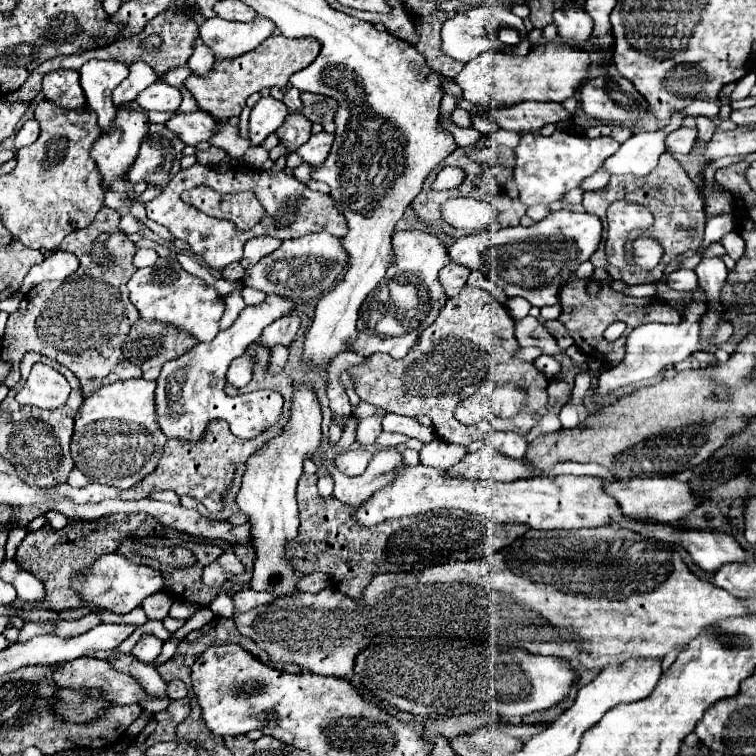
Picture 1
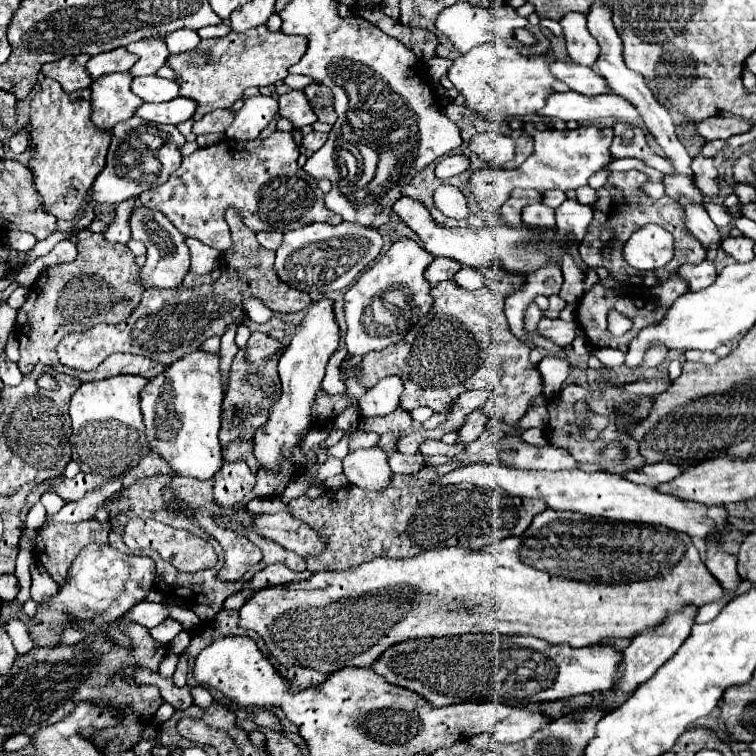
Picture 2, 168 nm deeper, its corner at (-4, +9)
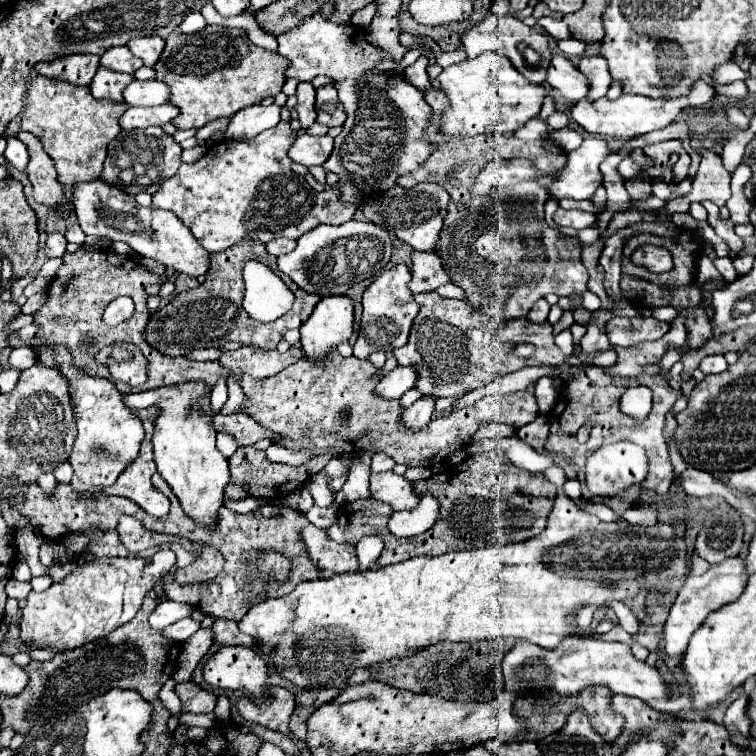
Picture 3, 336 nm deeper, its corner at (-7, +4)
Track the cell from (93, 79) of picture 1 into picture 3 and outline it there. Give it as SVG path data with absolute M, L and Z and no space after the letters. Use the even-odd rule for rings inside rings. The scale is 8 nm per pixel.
M125 45L109 49L107 53L103 53L101 55L101 63L107 69L121 71L121 73L135 73L139 67L143 67L143 61L139 61L137 57L133 57L133 53Z

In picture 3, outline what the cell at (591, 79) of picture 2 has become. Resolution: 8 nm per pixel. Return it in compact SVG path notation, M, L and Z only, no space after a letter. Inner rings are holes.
M553 55L549 69L547 69L547 83L557 89L569 105L575 105L575 101L583 99L589 91L589 85L585 83L583 73L563 55Z

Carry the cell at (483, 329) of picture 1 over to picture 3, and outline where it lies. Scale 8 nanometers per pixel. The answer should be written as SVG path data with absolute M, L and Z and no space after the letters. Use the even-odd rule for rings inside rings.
M435 291L419 293L413 299L419 305L419 313L413 321L409 343L393 353L399 365L417 369L419 379L415 387L421 391L421 395L433 395L437 399L463 395L489 383L495 379L495 375L507 375L527 365L525 359L509 353L513 345L501 343L495 335L499 325L505 323L503 317L479 315L465 301L443 299Z

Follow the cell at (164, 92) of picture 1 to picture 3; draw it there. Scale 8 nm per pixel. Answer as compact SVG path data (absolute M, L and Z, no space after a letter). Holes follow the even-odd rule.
M131 81L127 85L127 89L123 89L123 99L127 105L143 105L143 107L151 107L151 105L163 105L167 103L167 95L169 87L161 81Z

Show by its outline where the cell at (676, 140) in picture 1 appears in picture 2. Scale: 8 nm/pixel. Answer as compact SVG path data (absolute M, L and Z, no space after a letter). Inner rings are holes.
M712 116L704 120L696 120L694 126L696 126L696 134L706 140L718 140L718 138L726 140L734 134L744 134L752 128L752 124L734 116Z

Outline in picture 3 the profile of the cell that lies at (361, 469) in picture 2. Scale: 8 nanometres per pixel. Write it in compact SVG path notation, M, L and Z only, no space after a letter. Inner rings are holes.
M393 471L371 475L371 495L373 499L391 505L393 511L411 511L421 501L421 495L415 493L413 483Z

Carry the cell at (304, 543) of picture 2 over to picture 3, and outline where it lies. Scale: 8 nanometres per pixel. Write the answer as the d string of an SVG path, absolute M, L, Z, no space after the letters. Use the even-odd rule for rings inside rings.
M307 525L303 529L303 541L307 545L311 561L329 573L355 573L359 571L355 547L333 541L323 529Z

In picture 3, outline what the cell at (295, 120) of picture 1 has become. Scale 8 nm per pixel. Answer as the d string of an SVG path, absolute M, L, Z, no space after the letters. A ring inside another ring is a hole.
M299 83L297 87L297 113L299 113L299 121L301 127L307 129L315 123L315 89L311 83Z

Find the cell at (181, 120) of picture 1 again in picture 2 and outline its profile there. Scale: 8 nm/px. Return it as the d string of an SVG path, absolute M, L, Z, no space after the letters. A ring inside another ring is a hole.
M178 96L176 100L168 100L166 104L142 104L136 112L136 116L156 122L156 124L182 124L186 120L192 120L196 112L196 102L188 100L184 96Z

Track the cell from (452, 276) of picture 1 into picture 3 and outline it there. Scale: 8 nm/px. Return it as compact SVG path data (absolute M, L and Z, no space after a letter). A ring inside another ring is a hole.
M411 253L411 293L435 291L445 283L449 283L449 275L443 271L441 259L435 253Z

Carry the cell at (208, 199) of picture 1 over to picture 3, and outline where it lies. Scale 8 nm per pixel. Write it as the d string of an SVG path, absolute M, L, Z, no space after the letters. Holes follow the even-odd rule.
M243 239L241 243L229 247L221 253L211 253L211 267L207 271L207 281L203 285L199 285L197 289L189 289L185 293L175 295L163 309L159 309L157 313L151 315L147 331L145 331L147 343L151 347L155 347L157 351L171 355L171 357L185 355L187 351L201 349L201 347L221 347L221 345L233 343L233 341L239 341L253 349L271 351L283 339L285 331L299 329L309 319L311 311L315 309L315 305L319 303L321 297L315 293L307 293L305 289L299 289L295 283L291 283L293 293L295 293L295 303L283 317L279 317L275 323L267 323L267 325L251 319L245 313L245 309L241 307L243 279L239 277L239 273L247 259L255 259L255 261L271 265L271 269L277 269L275 257L265 251L265 245L261 241Z

